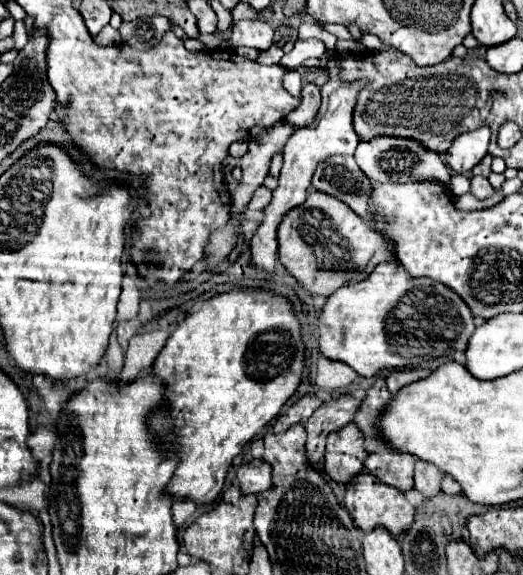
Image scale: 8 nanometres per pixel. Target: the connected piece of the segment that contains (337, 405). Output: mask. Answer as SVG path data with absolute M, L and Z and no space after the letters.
M339 395L323 403L309 419L307 419L307 459L311 465L317 465L325 451L325 439L331 431L337 431L353 421L357 407L361 405L359 399L353 395Z

